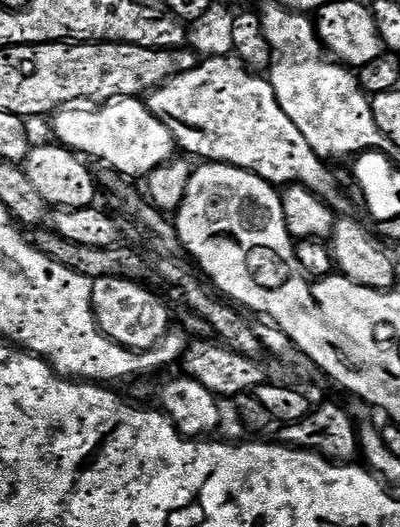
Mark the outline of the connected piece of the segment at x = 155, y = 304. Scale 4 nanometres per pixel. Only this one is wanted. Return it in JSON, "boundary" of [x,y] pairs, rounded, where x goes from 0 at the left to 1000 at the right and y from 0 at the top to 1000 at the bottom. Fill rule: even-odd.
{"boundary":[[[273,524],[235,531],[233,594],[248,626],[263,632],[293,655],[320,658],[335,666],[368,666],[413,639],[430,619],[428,598],[418,583],[373,548],[375,543],[355,535]],[[428,613],[428,615],[425,615]]]}

